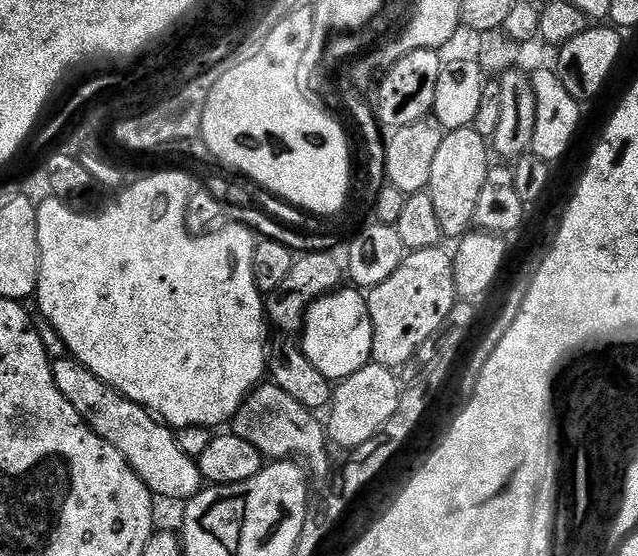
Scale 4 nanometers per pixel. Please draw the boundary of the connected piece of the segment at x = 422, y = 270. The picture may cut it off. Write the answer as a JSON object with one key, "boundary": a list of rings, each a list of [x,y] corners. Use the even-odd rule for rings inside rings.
{"boundary":[[[440,245],[407,253],[391,277],[366,292],[369,317],[372,318],[371,358],[381,366],[400,369],[410,364],[415,354],[441,329],[445,317],[455,307],[455,261],[450,250]]]}

